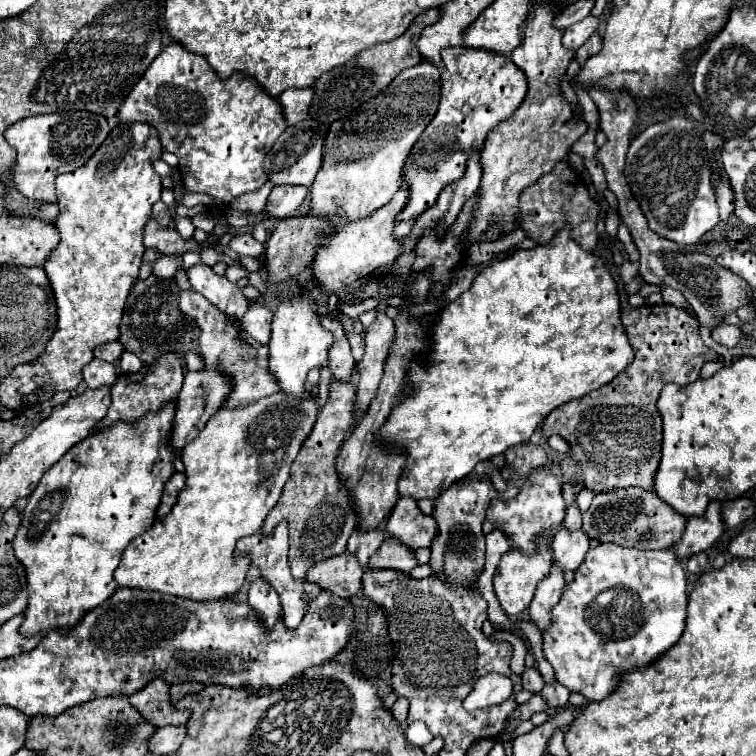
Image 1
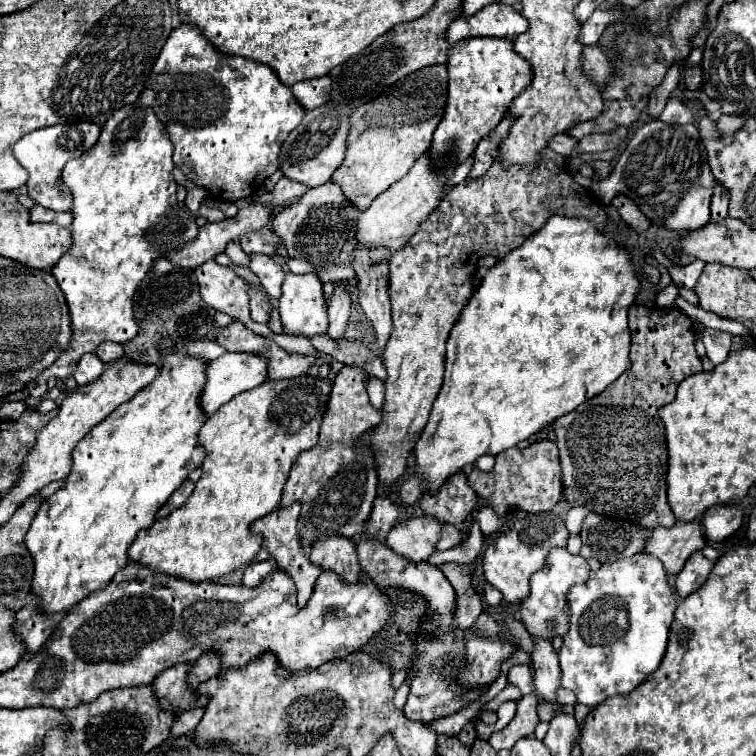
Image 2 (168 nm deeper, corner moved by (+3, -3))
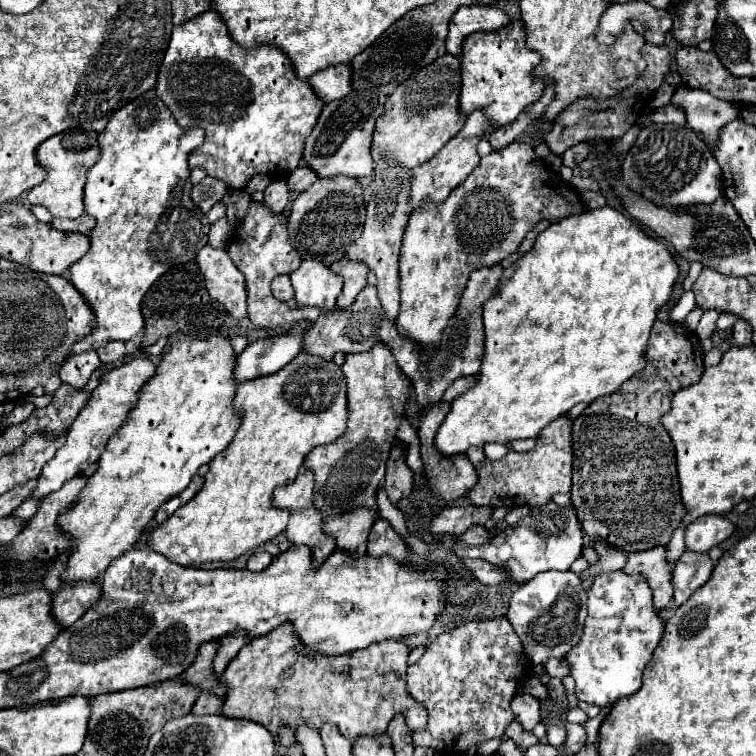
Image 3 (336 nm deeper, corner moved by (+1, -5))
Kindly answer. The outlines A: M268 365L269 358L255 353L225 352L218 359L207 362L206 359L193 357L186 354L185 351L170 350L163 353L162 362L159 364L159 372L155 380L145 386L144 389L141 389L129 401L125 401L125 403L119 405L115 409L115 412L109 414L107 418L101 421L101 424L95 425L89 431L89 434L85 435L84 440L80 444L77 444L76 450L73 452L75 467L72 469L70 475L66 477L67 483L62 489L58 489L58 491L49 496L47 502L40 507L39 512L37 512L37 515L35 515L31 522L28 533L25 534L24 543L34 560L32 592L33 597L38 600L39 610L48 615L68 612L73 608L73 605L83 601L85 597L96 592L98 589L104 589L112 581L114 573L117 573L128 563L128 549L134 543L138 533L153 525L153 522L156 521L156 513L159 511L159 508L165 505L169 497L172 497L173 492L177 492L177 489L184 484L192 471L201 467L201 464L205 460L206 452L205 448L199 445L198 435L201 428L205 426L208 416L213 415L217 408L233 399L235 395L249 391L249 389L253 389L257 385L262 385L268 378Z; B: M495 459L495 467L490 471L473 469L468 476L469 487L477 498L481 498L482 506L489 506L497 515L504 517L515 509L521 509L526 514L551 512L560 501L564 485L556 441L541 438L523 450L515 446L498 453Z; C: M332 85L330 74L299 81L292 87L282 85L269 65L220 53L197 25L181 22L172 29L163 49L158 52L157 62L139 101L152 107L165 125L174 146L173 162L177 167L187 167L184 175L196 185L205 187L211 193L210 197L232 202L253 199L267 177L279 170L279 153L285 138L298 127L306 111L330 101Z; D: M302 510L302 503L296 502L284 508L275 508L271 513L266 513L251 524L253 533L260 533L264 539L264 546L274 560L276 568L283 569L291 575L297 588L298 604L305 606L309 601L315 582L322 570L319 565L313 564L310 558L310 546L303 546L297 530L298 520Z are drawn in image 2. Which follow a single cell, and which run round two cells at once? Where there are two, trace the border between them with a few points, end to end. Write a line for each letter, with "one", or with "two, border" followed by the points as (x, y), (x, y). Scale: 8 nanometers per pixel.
A: two, border (210, 362), (205, 372), (206, 380), (200, 395), (201, 409), (208, 415)
B: one
C: two, border (291, 87), (292, 95), (306, 110)
D: one

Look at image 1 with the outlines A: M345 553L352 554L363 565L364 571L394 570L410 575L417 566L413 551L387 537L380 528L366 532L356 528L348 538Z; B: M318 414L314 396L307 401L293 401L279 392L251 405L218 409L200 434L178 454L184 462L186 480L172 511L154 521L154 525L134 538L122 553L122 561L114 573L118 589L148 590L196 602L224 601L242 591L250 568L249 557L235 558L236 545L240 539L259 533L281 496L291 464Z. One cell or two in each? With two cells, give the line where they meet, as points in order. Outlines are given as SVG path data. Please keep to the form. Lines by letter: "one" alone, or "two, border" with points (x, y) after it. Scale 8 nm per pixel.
A: two, border (386, 536), (375, 551), (364, 565)
B: one

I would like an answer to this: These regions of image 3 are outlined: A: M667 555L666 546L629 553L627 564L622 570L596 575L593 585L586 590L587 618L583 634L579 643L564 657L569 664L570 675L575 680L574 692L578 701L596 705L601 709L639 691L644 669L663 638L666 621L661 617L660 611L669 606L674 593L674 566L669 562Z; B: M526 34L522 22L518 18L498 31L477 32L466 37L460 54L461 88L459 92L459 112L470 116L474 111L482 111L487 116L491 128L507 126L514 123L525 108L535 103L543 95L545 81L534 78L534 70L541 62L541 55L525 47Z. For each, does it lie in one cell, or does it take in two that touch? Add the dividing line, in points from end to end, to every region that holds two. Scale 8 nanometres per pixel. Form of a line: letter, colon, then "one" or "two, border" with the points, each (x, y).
A: two, border (622, 570), (627, 572), (635, 571), (646, 578), (652, 591), (653, 604), (660, 610)
B: one

